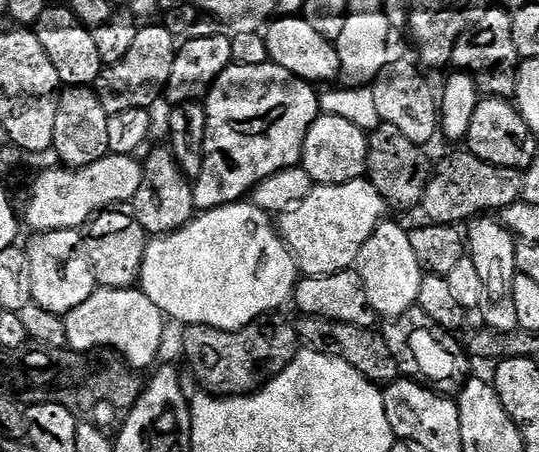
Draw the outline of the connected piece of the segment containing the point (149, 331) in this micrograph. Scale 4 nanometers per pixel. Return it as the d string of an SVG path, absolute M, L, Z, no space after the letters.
M96 289L85 304L77 304L65 315L65 332L70 349L90 352L110 348L136 372L143 372L146 366L156 365L155 357L163 346L163 322L165 316L143 294L142 289L129 290Z

